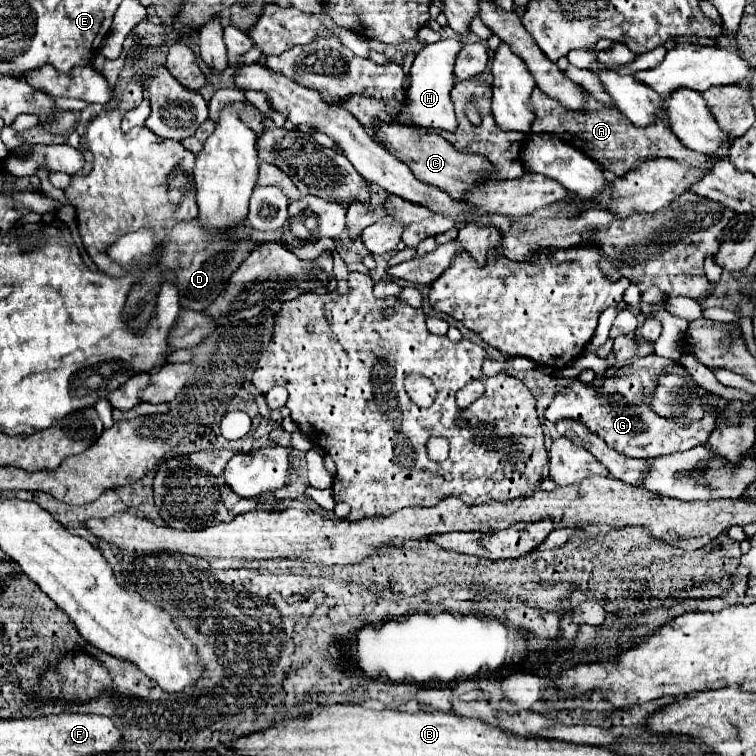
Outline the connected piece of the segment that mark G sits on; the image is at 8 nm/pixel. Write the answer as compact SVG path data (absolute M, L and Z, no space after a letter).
M648 354L639 359L637 372L630 376L612 376L600 380L596 378L594 384L582 384L576 380L570 388L562 390L552 400L552 404L544 412L544 418L548 422L558 422L562 418L580 420L602 440L606 440L610 448L632 458L656 458L704 444L704 440L708 440L710 432L714 430L716 412L708 412L708 416L704 416L704 420L696 424L680 426L680 424L672 424L672 420L664 420L656 416L656 412L648 408L648 396L652 396L656 388L656 376L660 374L682 374L682 370L672 360L660 358L656 354Z

